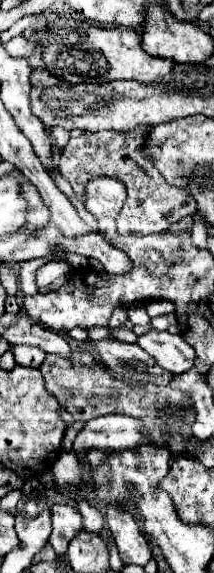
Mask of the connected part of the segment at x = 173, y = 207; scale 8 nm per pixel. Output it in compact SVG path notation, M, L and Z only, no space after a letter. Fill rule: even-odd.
M139 127L133 131L83 133L75 139L69 139L59 159L59 171L71 183L81 203L85 203L85 183L89 183L89 179L111 177L125 185L127 201L117 215L117 231L121 235L161 233L167 231L171 221L195 213L195 199L187 191L169 185L161 177L161 173L151 165L151 161L143 157L141 143L149 129L151 127Z

